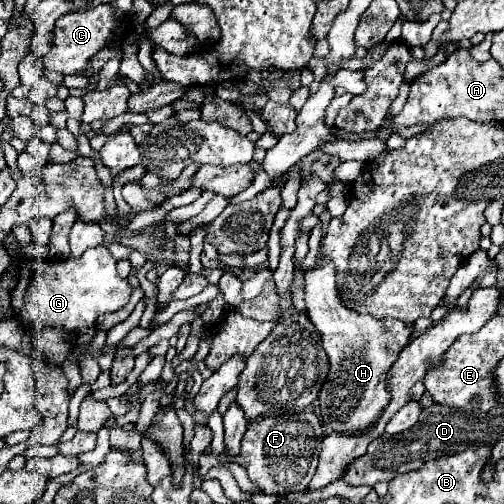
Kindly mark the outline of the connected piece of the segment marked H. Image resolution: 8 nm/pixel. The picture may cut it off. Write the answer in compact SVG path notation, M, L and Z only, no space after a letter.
M334 265L314 267L304 273L306 313L316 325L324 351L330 357L328 379L318 395L324 433L364 433L376 425L390 401L388 373L400 351L412 339L412 327L396 319L374 319L342 305L334 281Z

